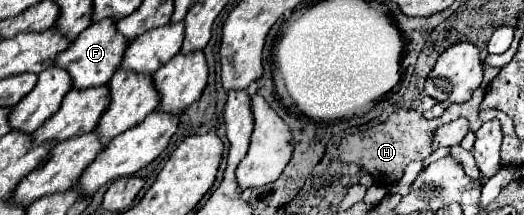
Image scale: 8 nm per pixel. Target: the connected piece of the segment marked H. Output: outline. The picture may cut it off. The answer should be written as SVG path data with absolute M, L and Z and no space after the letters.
M477 88L471 96L471 100L467 100L465 104L453 104L449 106L443 116L439 118L433 118L433 120L425 120L421 112L417 110L397 110L393 112L383 124L375 126L375 128L369 128L365 132L359 132L359 134L349 134L341 140L339 144L339 160L341 162L353 162L357 166L361 166L365 172L369 172L377 184L383 184L383 186L391 186L395 184L397 180L401 180L405 168L409 162L413 160L425 160L429 154L433 154L433 148L431 148L431 136L433 136L433 128L439 128L441 124L447 124L447 122L453 122L457 118L467 118L471 122L471 126L479 128L483 122L479 122L479 104L483 100L483 94L485 90L483 88Z

